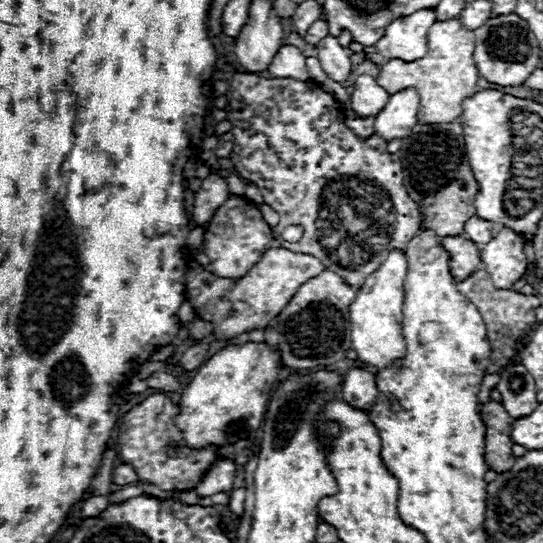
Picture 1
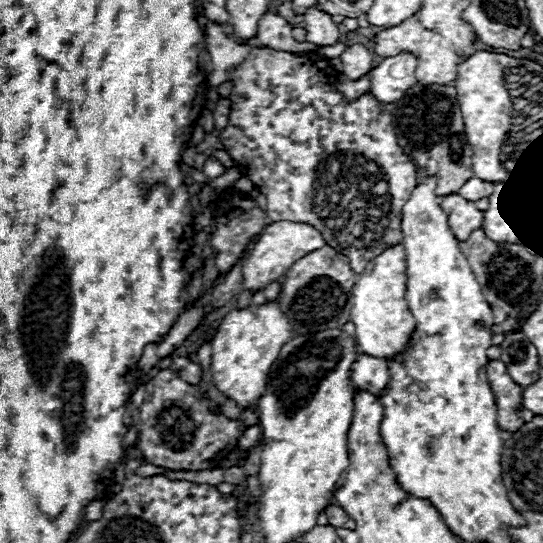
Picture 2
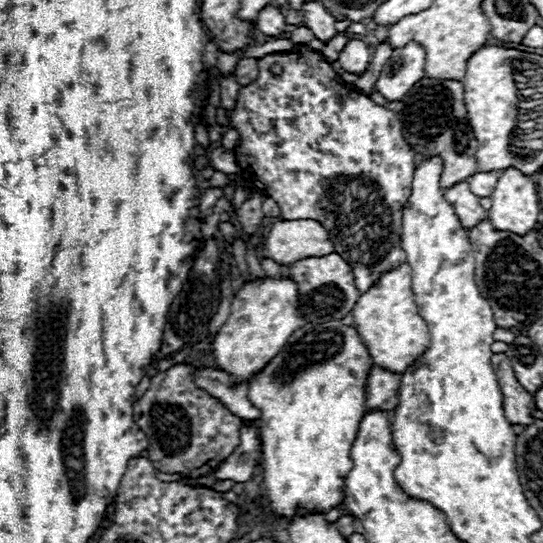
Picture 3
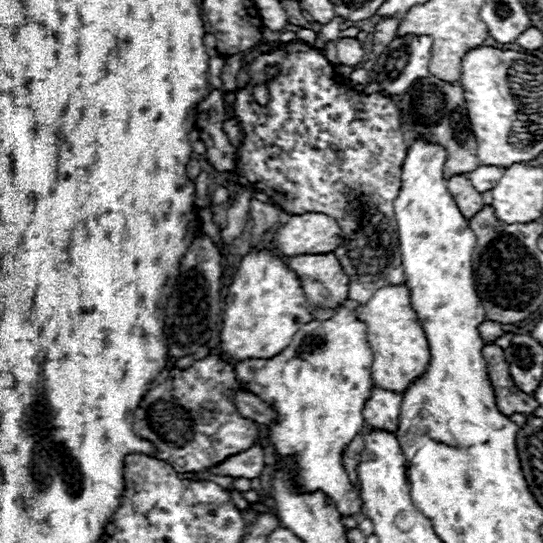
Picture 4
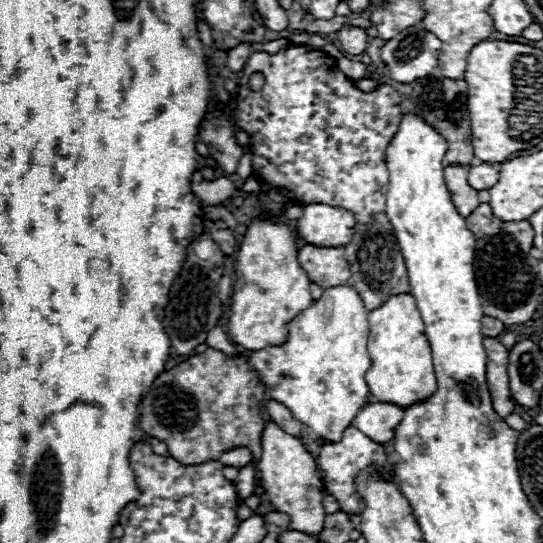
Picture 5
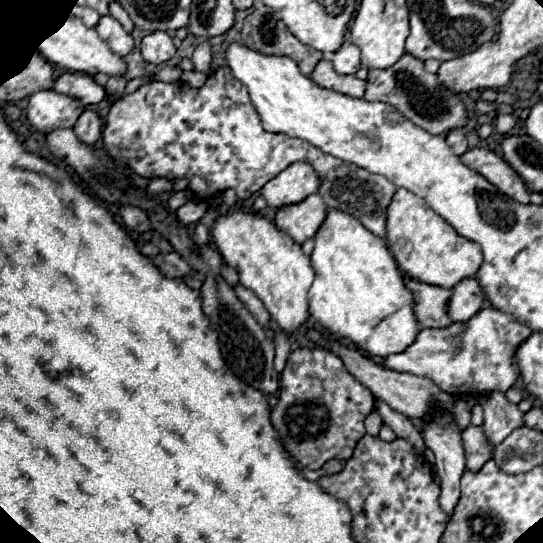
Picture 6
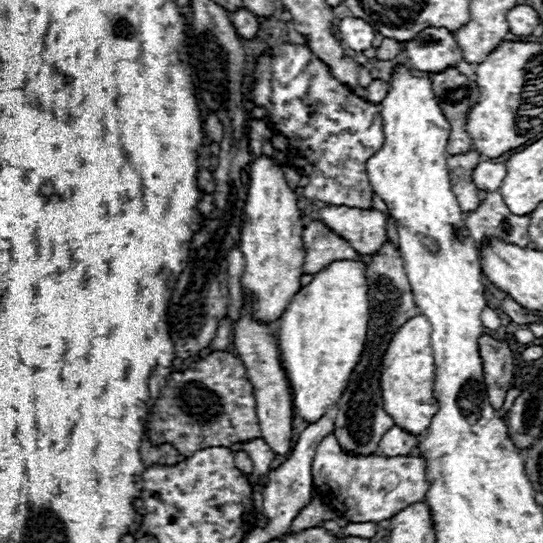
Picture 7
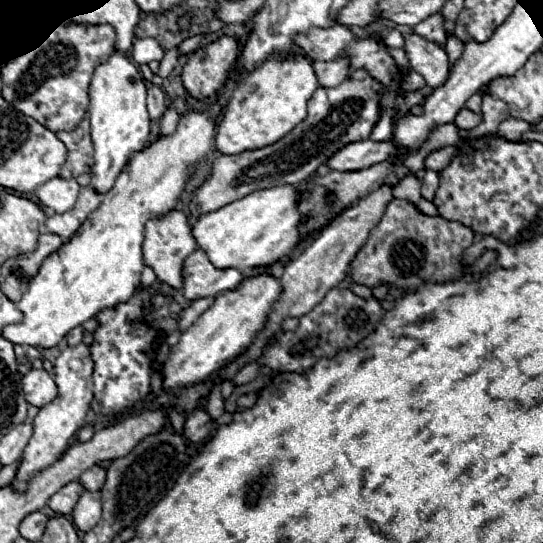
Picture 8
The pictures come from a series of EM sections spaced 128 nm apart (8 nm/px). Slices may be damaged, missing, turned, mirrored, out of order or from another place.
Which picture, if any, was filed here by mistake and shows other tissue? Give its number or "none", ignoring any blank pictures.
none

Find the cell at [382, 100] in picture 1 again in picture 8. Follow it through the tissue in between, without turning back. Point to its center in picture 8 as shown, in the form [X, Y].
[40, 386]

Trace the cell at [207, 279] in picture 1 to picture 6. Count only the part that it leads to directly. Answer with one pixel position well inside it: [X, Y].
[298, 181]

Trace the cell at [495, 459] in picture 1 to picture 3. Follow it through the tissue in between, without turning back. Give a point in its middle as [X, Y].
[517, 403]

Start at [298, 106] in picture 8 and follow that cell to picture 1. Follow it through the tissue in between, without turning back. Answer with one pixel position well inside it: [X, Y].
[376, 315]

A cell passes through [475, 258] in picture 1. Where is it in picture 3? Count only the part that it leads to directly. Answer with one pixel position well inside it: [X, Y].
[470, 214]

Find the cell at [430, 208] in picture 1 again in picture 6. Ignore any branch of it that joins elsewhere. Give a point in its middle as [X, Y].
[265, 32]

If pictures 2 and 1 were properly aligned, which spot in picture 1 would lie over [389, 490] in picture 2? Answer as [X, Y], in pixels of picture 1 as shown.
[380, 518]

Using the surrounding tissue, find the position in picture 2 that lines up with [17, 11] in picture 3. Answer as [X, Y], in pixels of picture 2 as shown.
[26, 11]

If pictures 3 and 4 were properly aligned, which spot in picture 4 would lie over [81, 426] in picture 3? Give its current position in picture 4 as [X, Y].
[75, 428]

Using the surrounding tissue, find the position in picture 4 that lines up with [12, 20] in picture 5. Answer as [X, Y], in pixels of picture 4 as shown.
[12, 16]

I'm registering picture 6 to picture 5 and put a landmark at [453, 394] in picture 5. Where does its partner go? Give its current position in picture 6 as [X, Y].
[484, 223]

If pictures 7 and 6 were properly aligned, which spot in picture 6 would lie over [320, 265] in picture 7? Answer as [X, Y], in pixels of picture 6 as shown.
[302, 225]

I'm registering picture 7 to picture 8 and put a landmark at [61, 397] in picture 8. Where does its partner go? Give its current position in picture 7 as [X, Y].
[332, 39]

